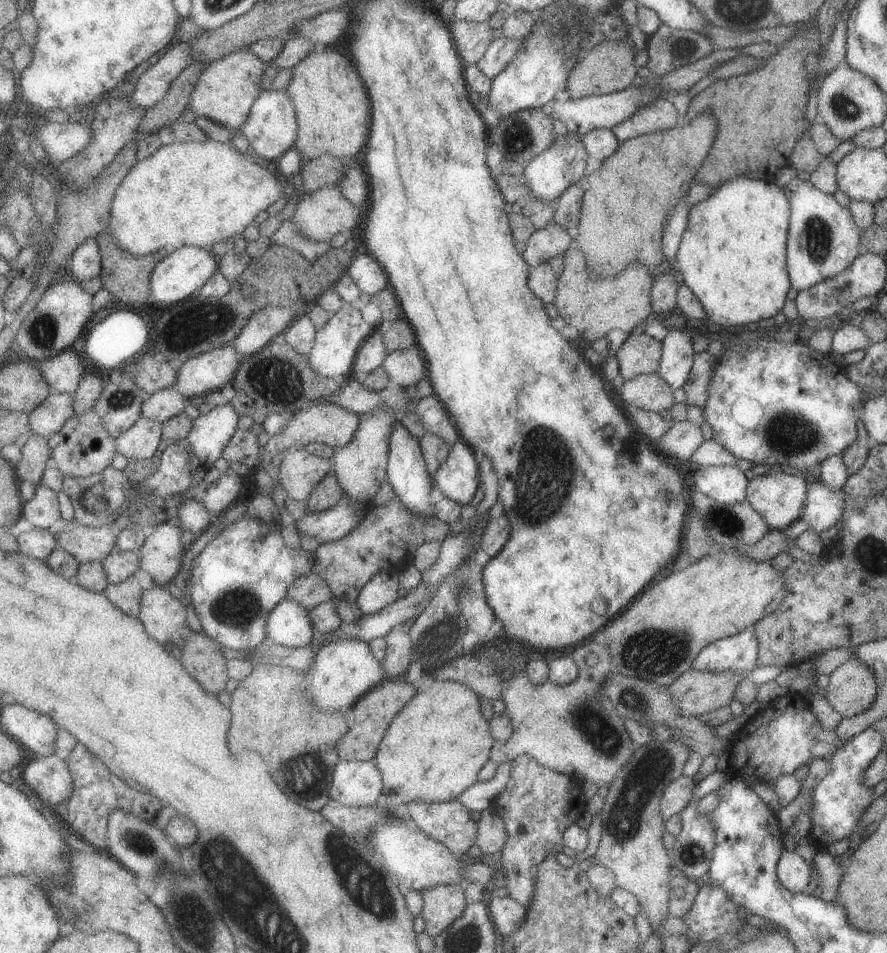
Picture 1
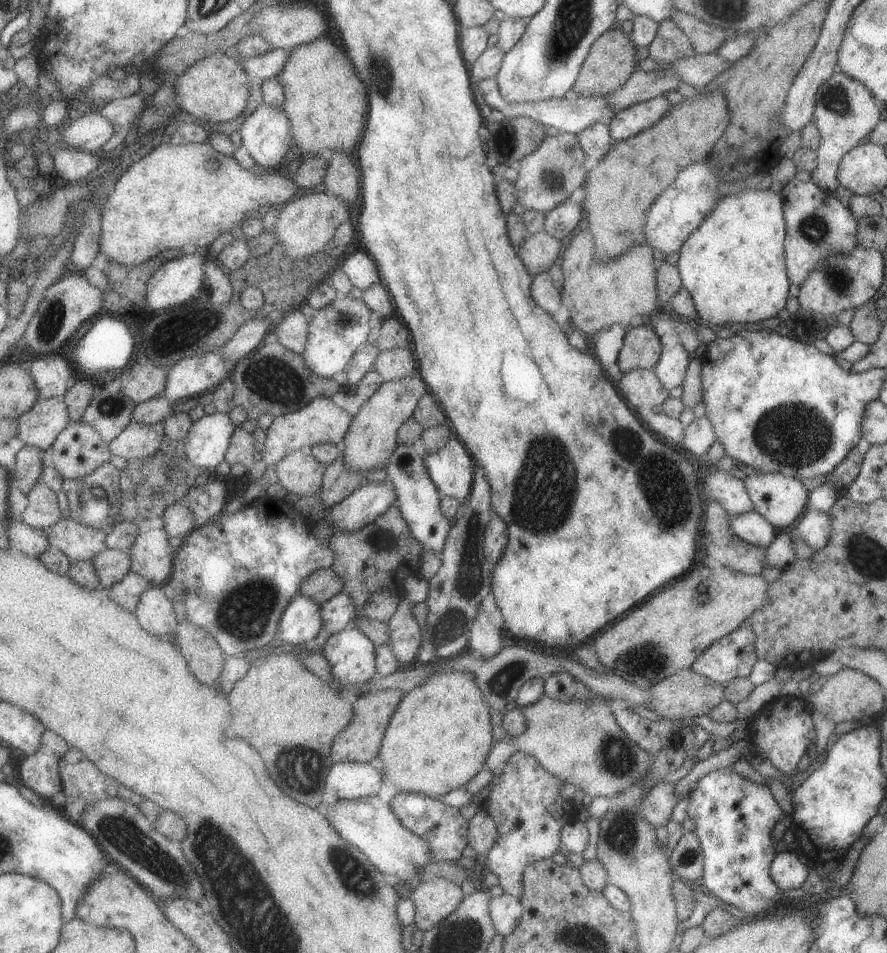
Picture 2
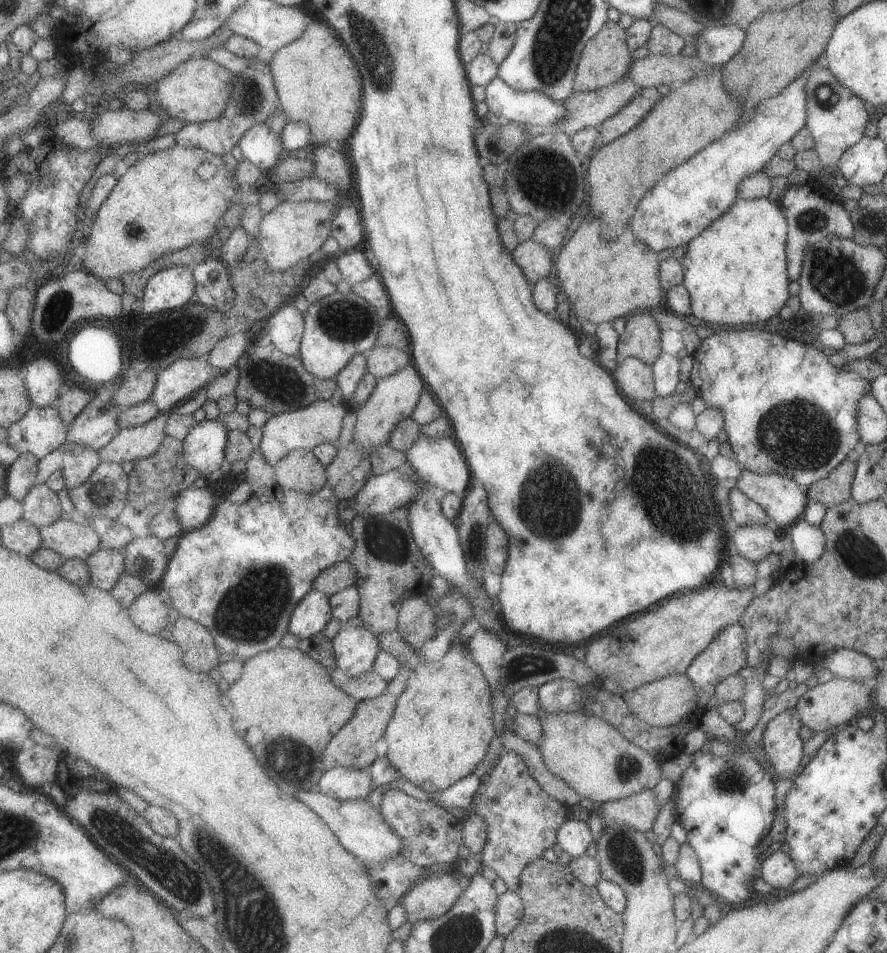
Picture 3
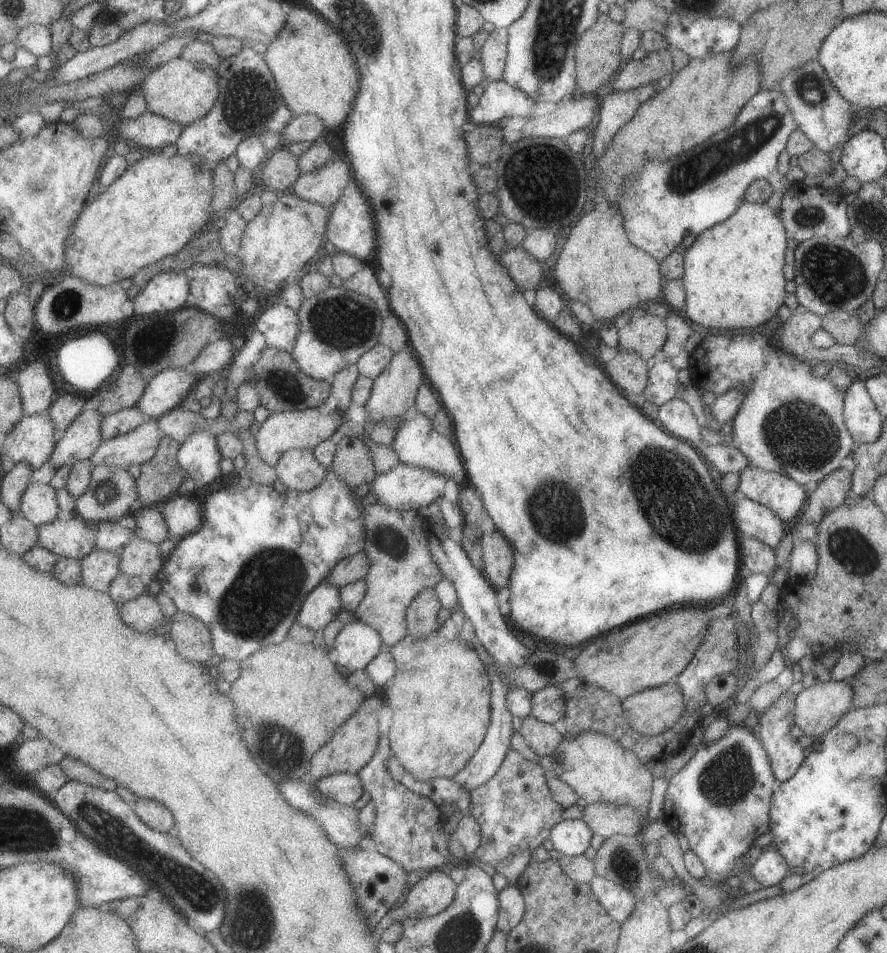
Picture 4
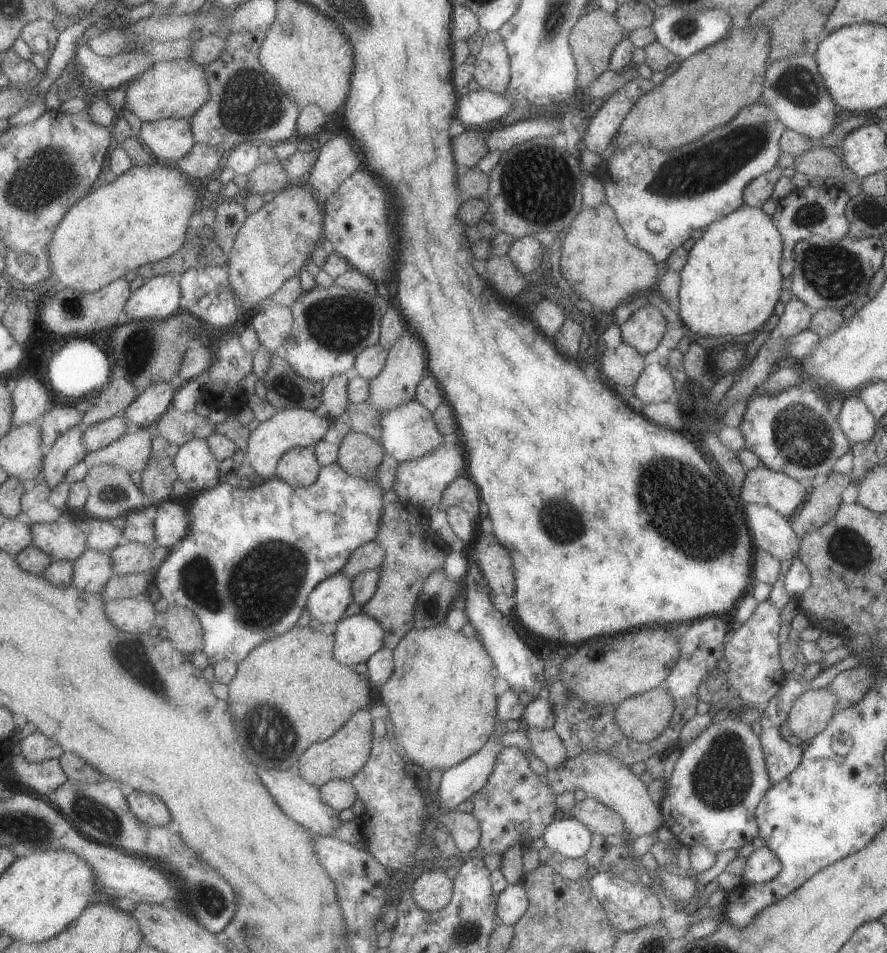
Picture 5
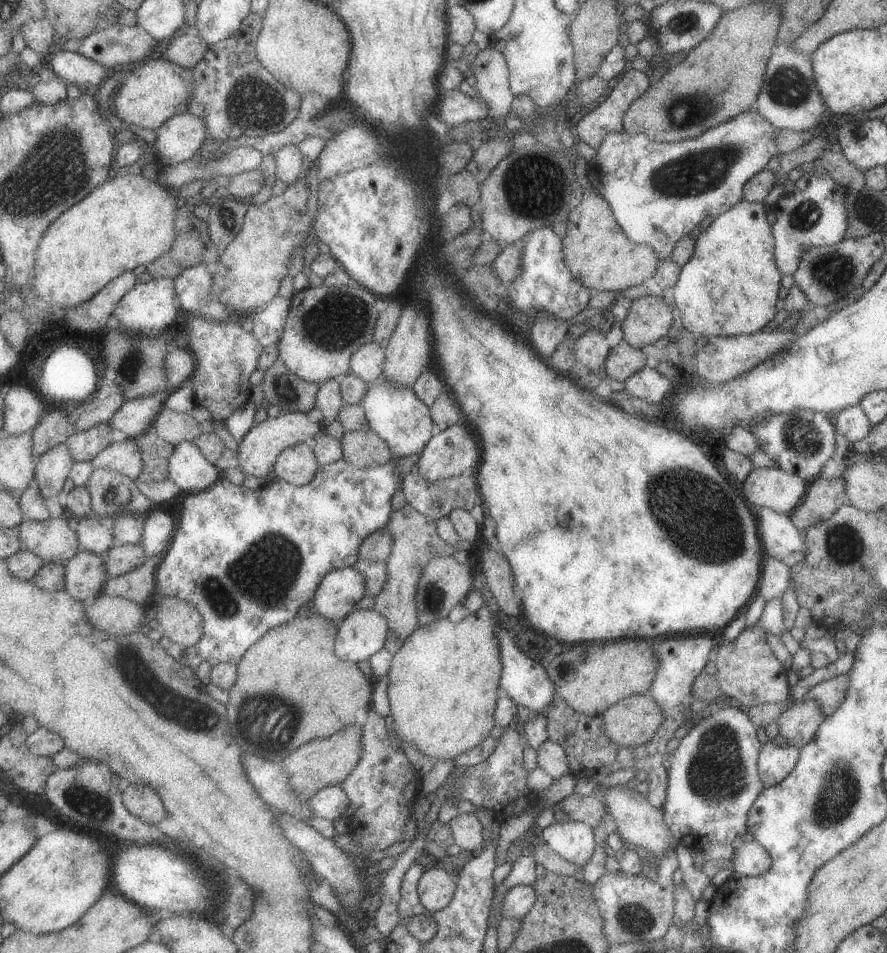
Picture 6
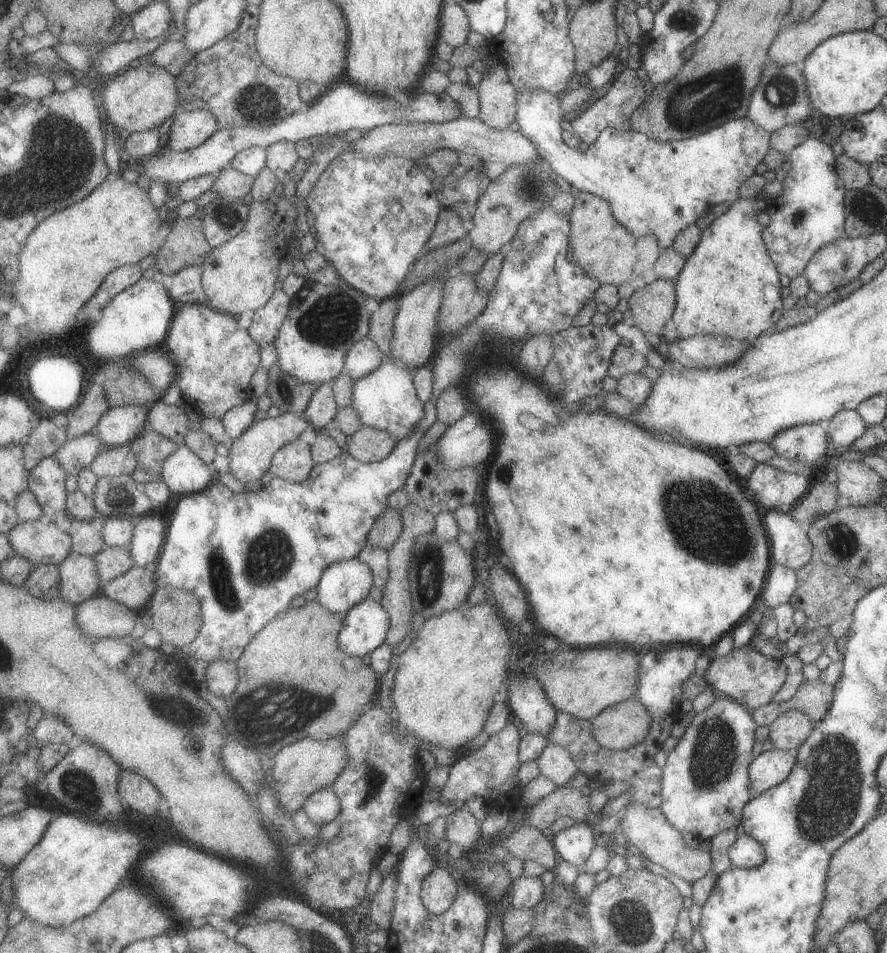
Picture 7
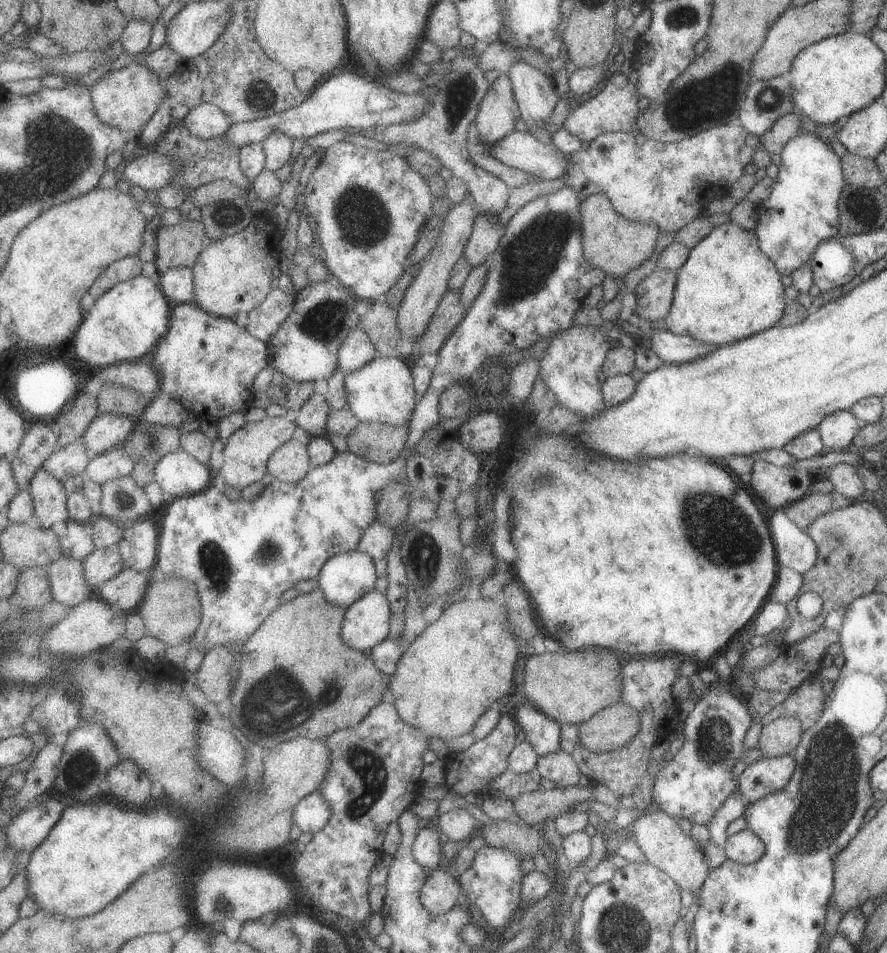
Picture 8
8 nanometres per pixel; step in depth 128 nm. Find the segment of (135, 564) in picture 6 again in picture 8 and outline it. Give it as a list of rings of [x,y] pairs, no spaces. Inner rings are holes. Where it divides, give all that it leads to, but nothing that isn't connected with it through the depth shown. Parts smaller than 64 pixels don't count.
[[[98,548],[84,562],[86,564],[86,577],[94,590],[114,579],[125,569],[123,557],[115,548]]]

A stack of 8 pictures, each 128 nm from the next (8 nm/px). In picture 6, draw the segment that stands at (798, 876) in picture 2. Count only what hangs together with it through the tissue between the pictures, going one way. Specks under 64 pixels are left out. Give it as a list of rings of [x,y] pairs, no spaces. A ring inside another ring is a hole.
[[[752,840],[741,841],[732,854],[732,869],[744,877],[761,876],[772,865],[771,857],[762,844]]]

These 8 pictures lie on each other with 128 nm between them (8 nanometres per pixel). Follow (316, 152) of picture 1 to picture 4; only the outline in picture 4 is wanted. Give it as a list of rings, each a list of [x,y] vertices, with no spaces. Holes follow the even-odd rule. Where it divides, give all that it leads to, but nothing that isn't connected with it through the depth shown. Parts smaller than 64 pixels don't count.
[[[288,8],[288,21],[269,46],[266,61],[274,72],[287,106],[295,116],[320,116],[329,130],[337,130],[349,120],[359,94],[359,66],[341,34],[311,8]]]

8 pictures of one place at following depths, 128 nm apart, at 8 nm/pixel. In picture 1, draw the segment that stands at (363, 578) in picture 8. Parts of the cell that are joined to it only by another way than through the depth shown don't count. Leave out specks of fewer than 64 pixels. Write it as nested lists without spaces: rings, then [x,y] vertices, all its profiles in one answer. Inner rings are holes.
[[[287,598],[270,612],[266,625],[268,638],[281,646],[308,647],[317,636],[308,608]]]

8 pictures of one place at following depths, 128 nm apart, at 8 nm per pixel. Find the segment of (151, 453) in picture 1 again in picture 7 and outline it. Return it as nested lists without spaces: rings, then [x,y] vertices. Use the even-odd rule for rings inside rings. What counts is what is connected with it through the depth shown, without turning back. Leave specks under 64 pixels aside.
[[[129,446],[106,449],[90,467],[99,479],[103,477],[132,476],[138,466],[138,457]]]

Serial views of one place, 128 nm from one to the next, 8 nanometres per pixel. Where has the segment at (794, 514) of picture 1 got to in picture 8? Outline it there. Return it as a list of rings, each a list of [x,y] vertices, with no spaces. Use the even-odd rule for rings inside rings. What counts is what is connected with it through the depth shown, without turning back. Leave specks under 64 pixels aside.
[[[753,461],[749,486],[769,508],[784,509],[812,489],[809,476],[793,467]]]

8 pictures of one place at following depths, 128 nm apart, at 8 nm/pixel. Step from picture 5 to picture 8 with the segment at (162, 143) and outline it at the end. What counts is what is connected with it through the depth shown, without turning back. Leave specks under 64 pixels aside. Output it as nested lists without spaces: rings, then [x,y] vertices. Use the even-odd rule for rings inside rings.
[[[203,103],[190,109],[180,123],[202,139],[223,137],[233,124],[230,116],[213,103]]]

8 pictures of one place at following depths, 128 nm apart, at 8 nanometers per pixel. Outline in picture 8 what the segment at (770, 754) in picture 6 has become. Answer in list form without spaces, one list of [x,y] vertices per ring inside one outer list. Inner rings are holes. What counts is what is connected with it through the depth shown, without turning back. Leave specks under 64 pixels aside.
[[[791,755],[761,757],[748,764],[738,776],[738,790],[746,802],[755,802],[779,790],[790,779],[793,771],[794,758]]]

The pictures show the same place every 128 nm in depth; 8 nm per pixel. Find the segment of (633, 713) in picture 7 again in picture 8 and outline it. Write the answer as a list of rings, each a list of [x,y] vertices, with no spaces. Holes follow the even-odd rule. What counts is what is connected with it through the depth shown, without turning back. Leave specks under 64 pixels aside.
[[[625,702],[612,704],[610,707],[597,711],[590,719],[579,725],[582,732],[579,742],[591,752],[609,753],[627,744],[640,731],[640,716],[638,712]]]

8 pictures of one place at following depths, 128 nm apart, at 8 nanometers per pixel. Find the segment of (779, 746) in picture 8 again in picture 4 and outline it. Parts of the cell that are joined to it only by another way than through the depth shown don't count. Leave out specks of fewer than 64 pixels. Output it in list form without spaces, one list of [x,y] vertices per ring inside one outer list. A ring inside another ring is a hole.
[[[829,681],[803,689],[794,700],[794,724],[805,736],[821,738],[852,708],[854,692],[848,681]]]

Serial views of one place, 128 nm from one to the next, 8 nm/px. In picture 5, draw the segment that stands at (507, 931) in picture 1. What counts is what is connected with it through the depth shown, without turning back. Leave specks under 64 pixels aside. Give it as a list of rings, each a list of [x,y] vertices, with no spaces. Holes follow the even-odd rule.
[[[519,883],[509,884],[498,898],[498,916],[500,921],[509,926],[515,926],[527,909],[530,907],[530,898],[527,890]]]

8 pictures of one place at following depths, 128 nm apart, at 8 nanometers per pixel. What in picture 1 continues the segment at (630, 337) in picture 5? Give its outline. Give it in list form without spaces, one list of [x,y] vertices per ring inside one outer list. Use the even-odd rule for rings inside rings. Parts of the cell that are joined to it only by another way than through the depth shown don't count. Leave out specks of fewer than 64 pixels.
[[[636,331],[626,338],[616,351],[616,359],[625,381],[637,375],[657,373],[661,345],[652,337]]]

